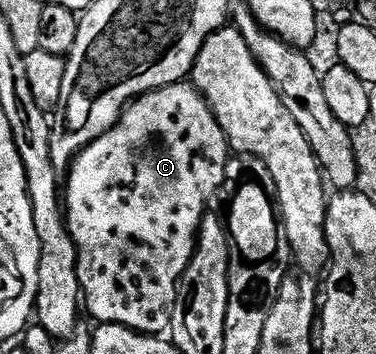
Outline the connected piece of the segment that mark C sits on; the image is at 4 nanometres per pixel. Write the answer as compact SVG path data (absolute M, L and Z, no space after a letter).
M183 81L161 87L134 100L118 118L118 123L108 129L99 139L88 144L82 152L74 158L70 170L64 179L64 214L66 227L74 238L78 250L78 284L82 287L84 307L90 310L90 315L99 324L115 323L138 331L141 335L157 335L169 332L170 322L174 316L174 306L178 296L178 282L182 279L184 269L194 256L198 244L198 230L202 228L202 218L208 213L206 199L210 199L226 180L226 167L232 158L232 148L226 139L224 129L216 121L212 109L206 103L205 97L194 87L193 82Z

